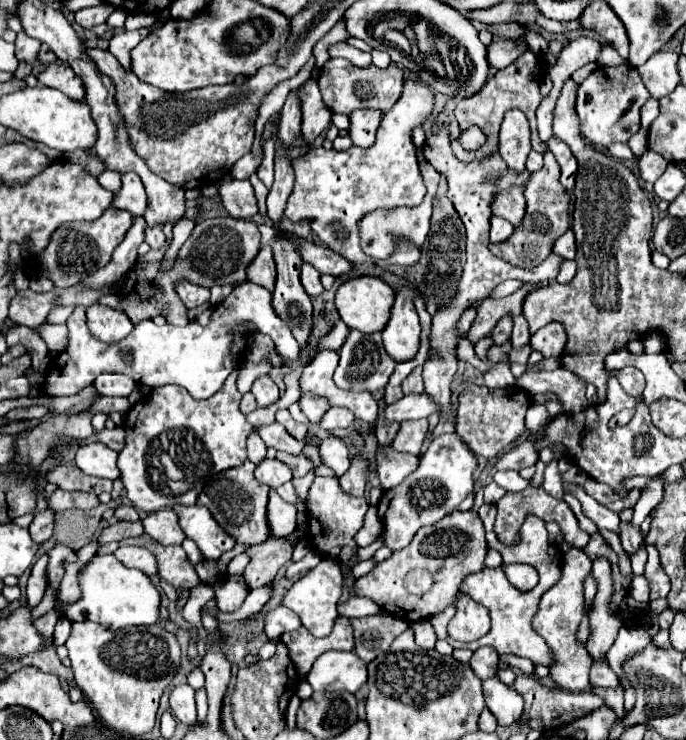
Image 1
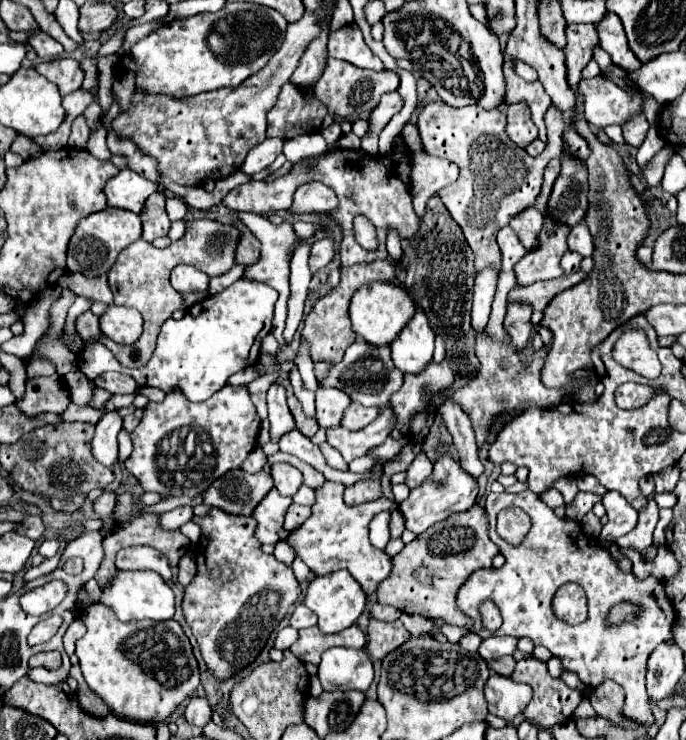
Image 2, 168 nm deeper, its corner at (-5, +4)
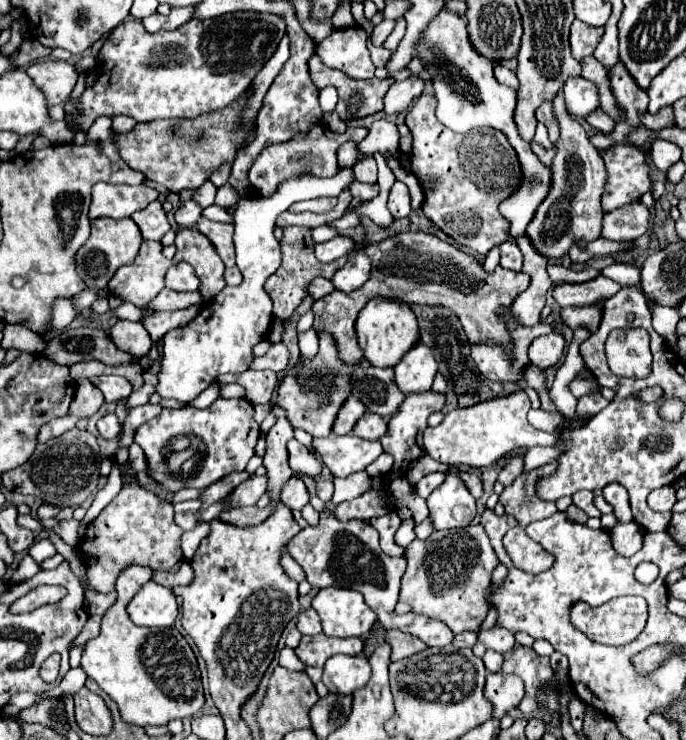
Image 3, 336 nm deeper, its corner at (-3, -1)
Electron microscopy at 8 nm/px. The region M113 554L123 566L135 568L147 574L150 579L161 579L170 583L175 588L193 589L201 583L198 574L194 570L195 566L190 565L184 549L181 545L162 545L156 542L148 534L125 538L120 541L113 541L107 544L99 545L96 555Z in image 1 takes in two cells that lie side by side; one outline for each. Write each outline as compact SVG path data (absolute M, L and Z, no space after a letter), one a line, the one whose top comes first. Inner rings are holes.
M148 534L125 538L99 545L96 555L110 555L119 547L135 545L150 550L157 560L158 579L170 583L175 588L193 589L201 583L195 566L190 565L184 549L181 545L162 545L156 542Z
M135 545L119 547L113 555L122 562L123 566L144 572L150 579L158 579L156 557L147 548Z

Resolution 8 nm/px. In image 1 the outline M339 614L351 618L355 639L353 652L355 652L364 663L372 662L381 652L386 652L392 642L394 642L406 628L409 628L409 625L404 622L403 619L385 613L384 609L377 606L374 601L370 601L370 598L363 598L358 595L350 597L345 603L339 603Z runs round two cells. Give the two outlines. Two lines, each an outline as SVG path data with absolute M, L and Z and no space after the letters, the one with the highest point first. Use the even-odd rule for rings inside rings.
M356 595L350 597L345 603L339 603L339 614L356 619L372 615L385 615L385 611L380 606L377 606L374 601L370 601L370 598Z
M387 613L351 619L351 623L355 639L353 652L364 663L372 662L381 652L386 652L392 642L409 628L403 619Z

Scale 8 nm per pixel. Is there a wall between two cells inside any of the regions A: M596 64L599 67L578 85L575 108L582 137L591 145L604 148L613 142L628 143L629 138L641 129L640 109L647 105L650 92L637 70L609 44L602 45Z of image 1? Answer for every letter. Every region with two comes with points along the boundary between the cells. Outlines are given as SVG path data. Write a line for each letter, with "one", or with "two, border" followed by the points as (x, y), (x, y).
A: two, border (627, 63), (624, 62), (616, 67), (599, 67)

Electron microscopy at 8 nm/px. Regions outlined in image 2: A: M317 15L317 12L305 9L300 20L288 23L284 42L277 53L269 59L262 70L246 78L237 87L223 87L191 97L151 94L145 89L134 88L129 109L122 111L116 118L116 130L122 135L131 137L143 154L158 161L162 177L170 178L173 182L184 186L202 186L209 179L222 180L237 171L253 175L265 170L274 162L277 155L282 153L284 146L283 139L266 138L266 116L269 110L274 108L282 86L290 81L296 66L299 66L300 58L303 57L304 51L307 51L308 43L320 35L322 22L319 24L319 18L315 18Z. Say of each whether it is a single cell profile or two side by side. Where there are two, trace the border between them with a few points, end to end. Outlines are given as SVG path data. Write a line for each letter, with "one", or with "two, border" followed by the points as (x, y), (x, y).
A: two, border (266, 138), (246, 154), (239, 167), (240, 170)

